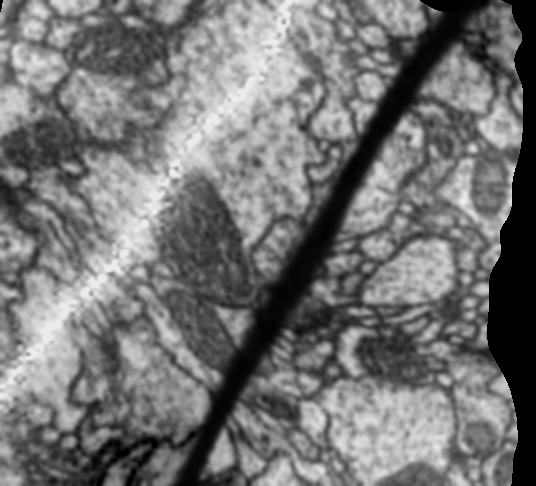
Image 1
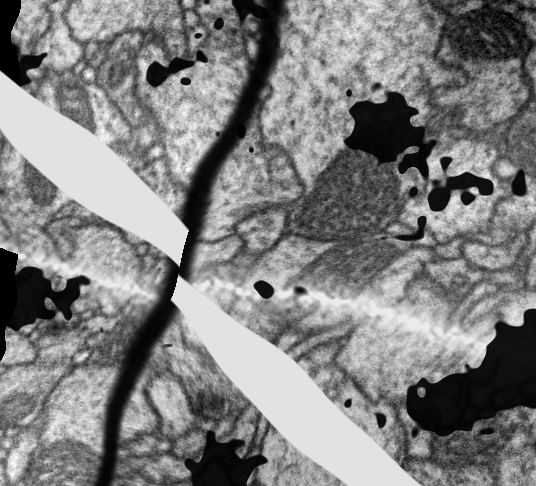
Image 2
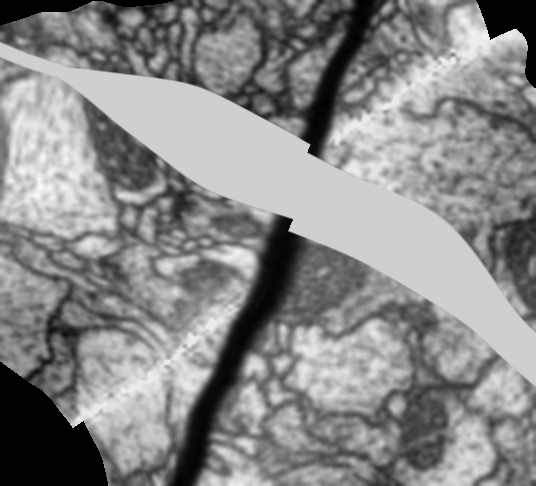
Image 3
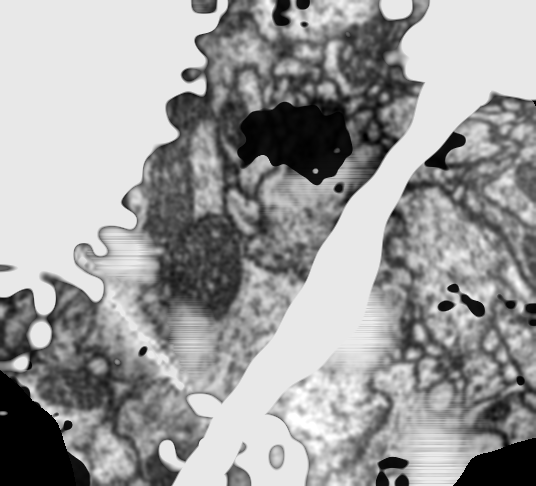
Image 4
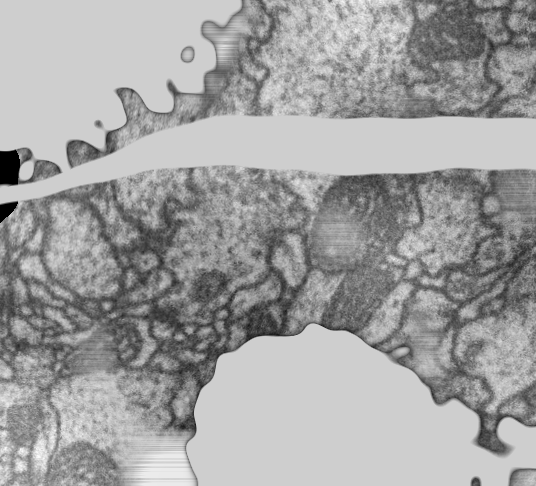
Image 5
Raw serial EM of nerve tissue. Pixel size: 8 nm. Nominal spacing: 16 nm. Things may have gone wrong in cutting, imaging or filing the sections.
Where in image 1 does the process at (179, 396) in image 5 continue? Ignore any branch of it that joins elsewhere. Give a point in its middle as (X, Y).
(311, 419)

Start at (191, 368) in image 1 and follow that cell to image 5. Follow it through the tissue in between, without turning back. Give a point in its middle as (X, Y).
(386, 320)

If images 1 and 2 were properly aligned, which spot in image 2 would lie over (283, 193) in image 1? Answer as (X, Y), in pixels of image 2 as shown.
(285, 123)

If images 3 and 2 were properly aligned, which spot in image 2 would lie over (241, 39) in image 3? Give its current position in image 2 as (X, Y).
(88, 240)

